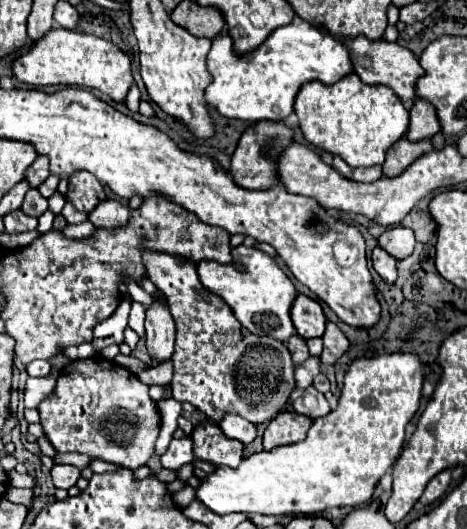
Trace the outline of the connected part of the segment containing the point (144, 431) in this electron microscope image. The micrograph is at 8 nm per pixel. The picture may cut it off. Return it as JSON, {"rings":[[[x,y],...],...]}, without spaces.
{"rings":[[[97,356],[87,360],[75,360],[69,364],[75,364],[73,370],[61,372],[55,390],[39,404],[41,426],[45,428],[45,436],[49,438],[53,448],[57,452],[81,452],[91,458],[101,458],[105,462],[131,470],[147,464],[149,458],[155,454],[155,442],[161,430],[161,414],[157,402],[149,396],[147,384],[169,386],[173,378],[173,362],[165,360],[157,366],[151,366],[147,372],[138,374],[138,378],[133,372]]]}

